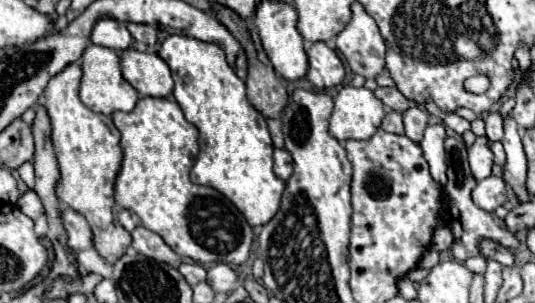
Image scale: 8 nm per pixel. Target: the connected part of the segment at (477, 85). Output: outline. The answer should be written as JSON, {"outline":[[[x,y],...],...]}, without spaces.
{"outline":[[[484,73],[474,75],[474,77],[468,77],[468,79],[464,81],[464,89],[466,89],[468,93],[474,93],[474,95],[480,95],[480,93],[488,91],[488,87],[490,87],[490,77],[484,75]]]}

